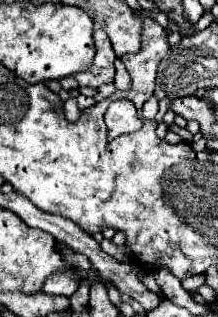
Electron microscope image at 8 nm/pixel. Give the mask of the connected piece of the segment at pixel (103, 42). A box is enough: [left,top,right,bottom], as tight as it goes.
[75,30,115,88]

